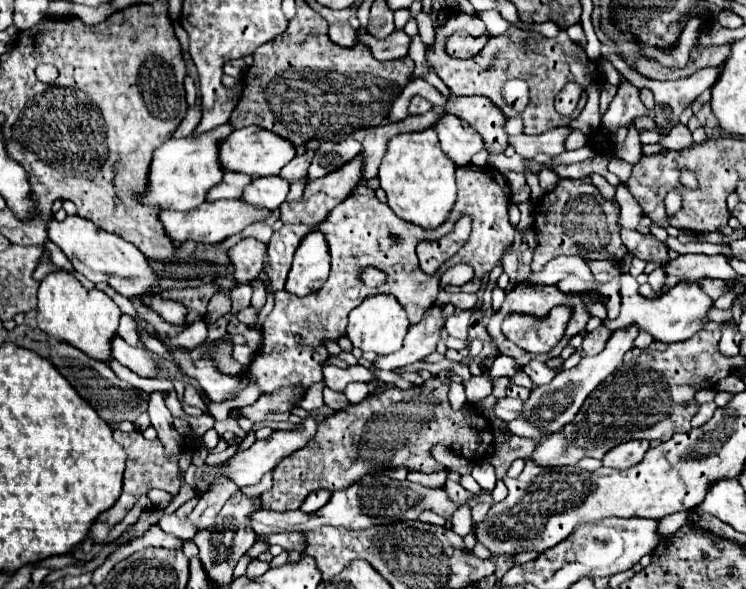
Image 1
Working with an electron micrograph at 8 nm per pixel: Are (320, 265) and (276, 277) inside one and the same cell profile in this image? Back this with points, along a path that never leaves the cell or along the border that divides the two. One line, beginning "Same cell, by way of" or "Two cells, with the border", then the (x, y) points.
Two cells, with the border (284, 290), (295, 252), (301, 246), (302, 241), (316, 229)

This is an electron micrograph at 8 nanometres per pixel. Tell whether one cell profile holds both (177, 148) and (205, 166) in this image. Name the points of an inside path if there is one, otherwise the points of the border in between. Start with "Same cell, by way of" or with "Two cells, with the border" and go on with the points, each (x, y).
Same cell, by way of (192, 159)

